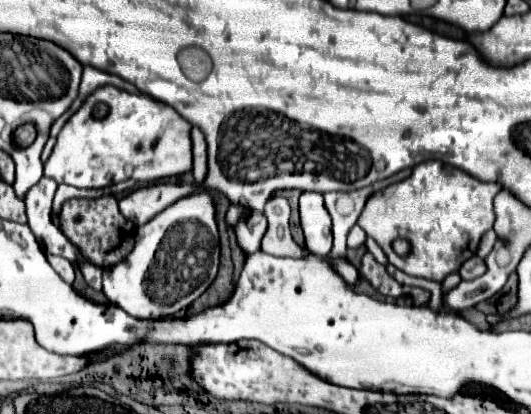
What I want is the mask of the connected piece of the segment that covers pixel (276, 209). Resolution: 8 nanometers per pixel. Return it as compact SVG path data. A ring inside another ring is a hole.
M275 196L265 206L268 228L261 242L261 250L268 254L280 257L305 258L311 252L301 248L291 232L289 232L289 202L281 196Z

